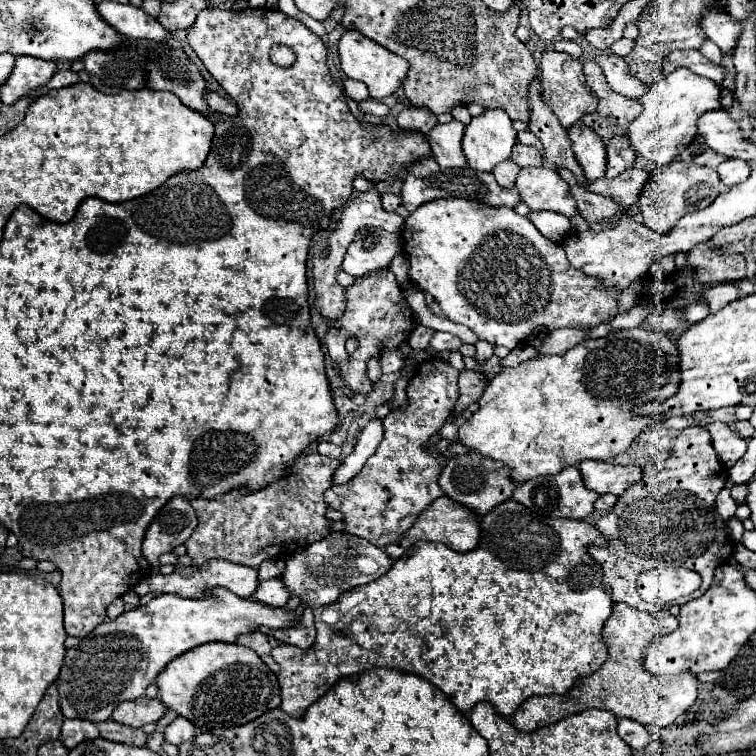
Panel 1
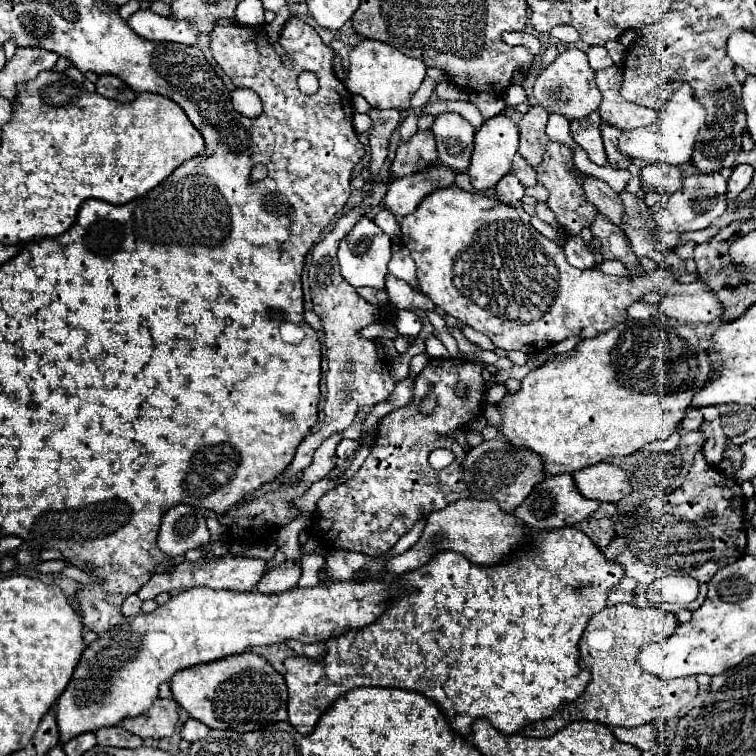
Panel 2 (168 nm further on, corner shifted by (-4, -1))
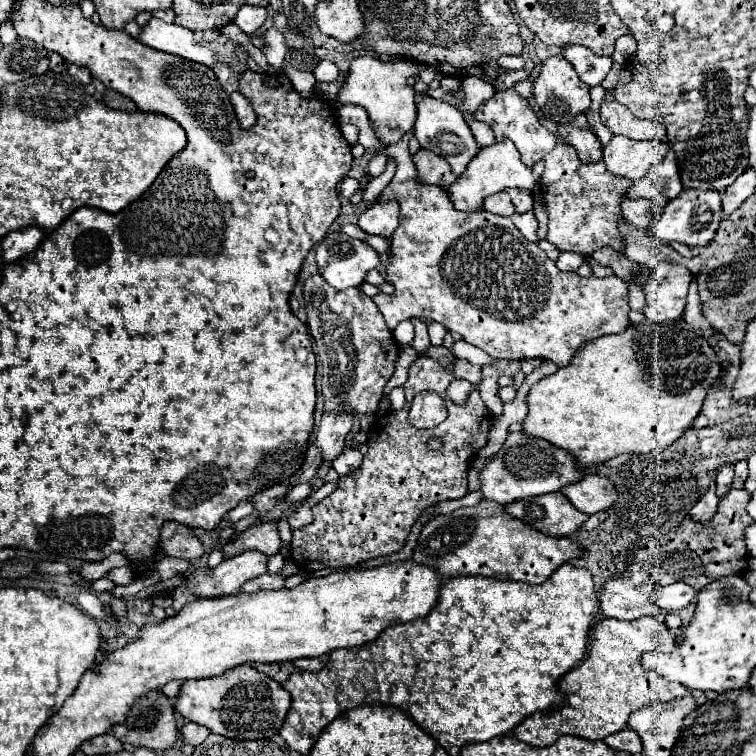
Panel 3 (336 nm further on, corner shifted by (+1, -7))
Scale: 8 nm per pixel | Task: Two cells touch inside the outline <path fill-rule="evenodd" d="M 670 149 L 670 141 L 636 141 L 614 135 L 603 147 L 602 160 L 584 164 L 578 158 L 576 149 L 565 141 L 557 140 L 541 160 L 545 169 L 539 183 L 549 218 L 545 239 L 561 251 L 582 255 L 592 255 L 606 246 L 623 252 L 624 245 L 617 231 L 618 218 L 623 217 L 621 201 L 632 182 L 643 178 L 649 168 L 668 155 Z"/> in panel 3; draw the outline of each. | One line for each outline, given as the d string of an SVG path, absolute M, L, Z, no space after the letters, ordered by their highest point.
M614 135L603 147L602 161L611 174L637 181L667 156L670 149L670 141L636 141Z
M557 140L541 161L545 169L539 183L549 218L545 239L561 251L582 255L592 255L597 249L606 246L623 252L617 221L623 217L621 201L633 181L608 172L602 160L595 164L584 164L578 158L576 149L562 140Z

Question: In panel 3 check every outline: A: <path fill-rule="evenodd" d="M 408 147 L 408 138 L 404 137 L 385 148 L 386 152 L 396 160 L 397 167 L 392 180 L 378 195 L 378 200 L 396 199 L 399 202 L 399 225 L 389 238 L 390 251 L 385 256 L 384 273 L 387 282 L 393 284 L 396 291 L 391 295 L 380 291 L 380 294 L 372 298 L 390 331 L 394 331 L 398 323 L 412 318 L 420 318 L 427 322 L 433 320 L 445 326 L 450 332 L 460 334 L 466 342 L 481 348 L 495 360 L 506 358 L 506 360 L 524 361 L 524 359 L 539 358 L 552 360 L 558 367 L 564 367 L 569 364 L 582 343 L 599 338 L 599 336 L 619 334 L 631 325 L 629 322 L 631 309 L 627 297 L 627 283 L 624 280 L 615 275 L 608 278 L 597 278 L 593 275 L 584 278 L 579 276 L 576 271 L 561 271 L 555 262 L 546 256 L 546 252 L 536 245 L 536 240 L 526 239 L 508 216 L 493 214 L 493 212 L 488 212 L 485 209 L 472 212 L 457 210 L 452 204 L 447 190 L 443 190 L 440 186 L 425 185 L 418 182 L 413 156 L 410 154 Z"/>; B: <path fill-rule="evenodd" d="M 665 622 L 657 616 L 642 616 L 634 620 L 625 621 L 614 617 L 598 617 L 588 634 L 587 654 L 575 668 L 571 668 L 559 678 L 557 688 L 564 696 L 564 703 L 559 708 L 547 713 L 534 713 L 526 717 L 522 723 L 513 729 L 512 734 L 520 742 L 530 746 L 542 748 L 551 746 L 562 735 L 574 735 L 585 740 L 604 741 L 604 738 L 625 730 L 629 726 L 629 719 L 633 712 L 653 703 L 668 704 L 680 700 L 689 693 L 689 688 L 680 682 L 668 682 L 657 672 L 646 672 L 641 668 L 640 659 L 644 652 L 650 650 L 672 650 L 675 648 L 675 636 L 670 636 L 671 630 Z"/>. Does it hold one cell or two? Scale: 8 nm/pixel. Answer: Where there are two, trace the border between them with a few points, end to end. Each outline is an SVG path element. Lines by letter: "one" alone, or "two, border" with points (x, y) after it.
A: one
B: one

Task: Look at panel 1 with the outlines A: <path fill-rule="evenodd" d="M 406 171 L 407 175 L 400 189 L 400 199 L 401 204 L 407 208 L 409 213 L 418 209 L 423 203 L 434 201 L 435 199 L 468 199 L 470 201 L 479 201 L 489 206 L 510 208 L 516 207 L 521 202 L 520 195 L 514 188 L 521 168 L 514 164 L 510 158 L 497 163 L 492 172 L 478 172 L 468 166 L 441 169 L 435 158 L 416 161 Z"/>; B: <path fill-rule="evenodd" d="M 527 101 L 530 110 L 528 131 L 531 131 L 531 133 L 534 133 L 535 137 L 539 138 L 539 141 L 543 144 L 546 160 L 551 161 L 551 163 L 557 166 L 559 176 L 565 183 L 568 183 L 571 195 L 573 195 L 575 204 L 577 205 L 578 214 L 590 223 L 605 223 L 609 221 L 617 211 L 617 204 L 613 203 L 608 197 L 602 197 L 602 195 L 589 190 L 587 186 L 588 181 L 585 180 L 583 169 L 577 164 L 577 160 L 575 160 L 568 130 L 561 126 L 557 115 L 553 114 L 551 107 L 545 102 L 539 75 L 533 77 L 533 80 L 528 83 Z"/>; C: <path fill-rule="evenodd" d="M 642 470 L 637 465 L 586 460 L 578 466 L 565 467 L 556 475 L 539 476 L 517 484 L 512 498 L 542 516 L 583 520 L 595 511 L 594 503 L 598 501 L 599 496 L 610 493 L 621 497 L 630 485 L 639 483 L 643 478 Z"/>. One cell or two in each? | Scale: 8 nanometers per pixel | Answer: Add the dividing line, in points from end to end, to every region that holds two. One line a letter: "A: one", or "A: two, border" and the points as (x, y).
A: two, border (492, 171), (492, 175), (502, 186), (513, 188)
B: two, border (558, 168), (566, 168), (579, 183), (586, 185)
C: two, border (578, 466), (584, 483), (600, 495)

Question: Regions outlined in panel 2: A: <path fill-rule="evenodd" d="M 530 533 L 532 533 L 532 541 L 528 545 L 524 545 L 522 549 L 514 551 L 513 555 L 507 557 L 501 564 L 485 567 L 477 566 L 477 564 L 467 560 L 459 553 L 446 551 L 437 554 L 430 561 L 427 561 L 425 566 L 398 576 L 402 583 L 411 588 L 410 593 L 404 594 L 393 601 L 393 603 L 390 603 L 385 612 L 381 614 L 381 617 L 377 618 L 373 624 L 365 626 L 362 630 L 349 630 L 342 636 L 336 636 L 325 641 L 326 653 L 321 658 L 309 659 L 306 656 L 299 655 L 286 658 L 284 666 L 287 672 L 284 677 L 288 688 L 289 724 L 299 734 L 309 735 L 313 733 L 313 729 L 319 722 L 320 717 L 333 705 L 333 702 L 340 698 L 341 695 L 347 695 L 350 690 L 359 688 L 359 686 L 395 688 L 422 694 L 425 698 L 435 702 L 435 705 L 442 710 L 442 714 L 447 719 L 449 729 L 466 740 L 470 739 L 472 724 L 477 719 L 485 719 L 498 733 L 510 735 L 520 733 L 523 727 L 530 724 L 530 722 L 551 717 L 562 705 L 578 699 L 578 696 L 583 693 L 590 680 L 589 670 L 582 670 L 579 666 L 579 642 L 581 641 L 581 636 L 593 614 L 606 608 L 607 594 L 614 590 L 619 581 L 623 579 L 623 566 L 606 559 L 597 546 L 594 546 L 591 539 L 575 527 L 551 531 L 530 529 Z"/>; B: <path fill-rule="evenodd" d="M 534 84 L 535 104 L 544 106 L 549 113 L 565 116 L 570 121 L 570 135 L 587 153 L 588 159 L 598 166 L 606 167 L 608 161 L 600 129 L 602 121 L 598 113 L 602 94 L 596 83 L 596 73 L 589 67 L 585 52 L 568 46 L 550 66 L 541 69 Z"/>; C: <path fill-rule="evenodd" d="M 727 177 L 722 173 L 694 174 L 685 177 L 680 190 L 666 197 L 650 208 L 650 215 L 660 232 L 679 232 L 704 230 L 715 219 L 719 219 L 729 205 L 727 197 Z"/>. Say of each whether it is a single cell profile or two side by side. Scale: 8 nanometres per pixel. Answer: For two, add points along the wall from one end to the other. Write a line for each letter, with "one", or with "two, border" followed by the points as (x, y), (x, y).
A: one
B: two, border (597, 111), (594, 110), (582, 118), (575, 118), (570, 121)
C: one

